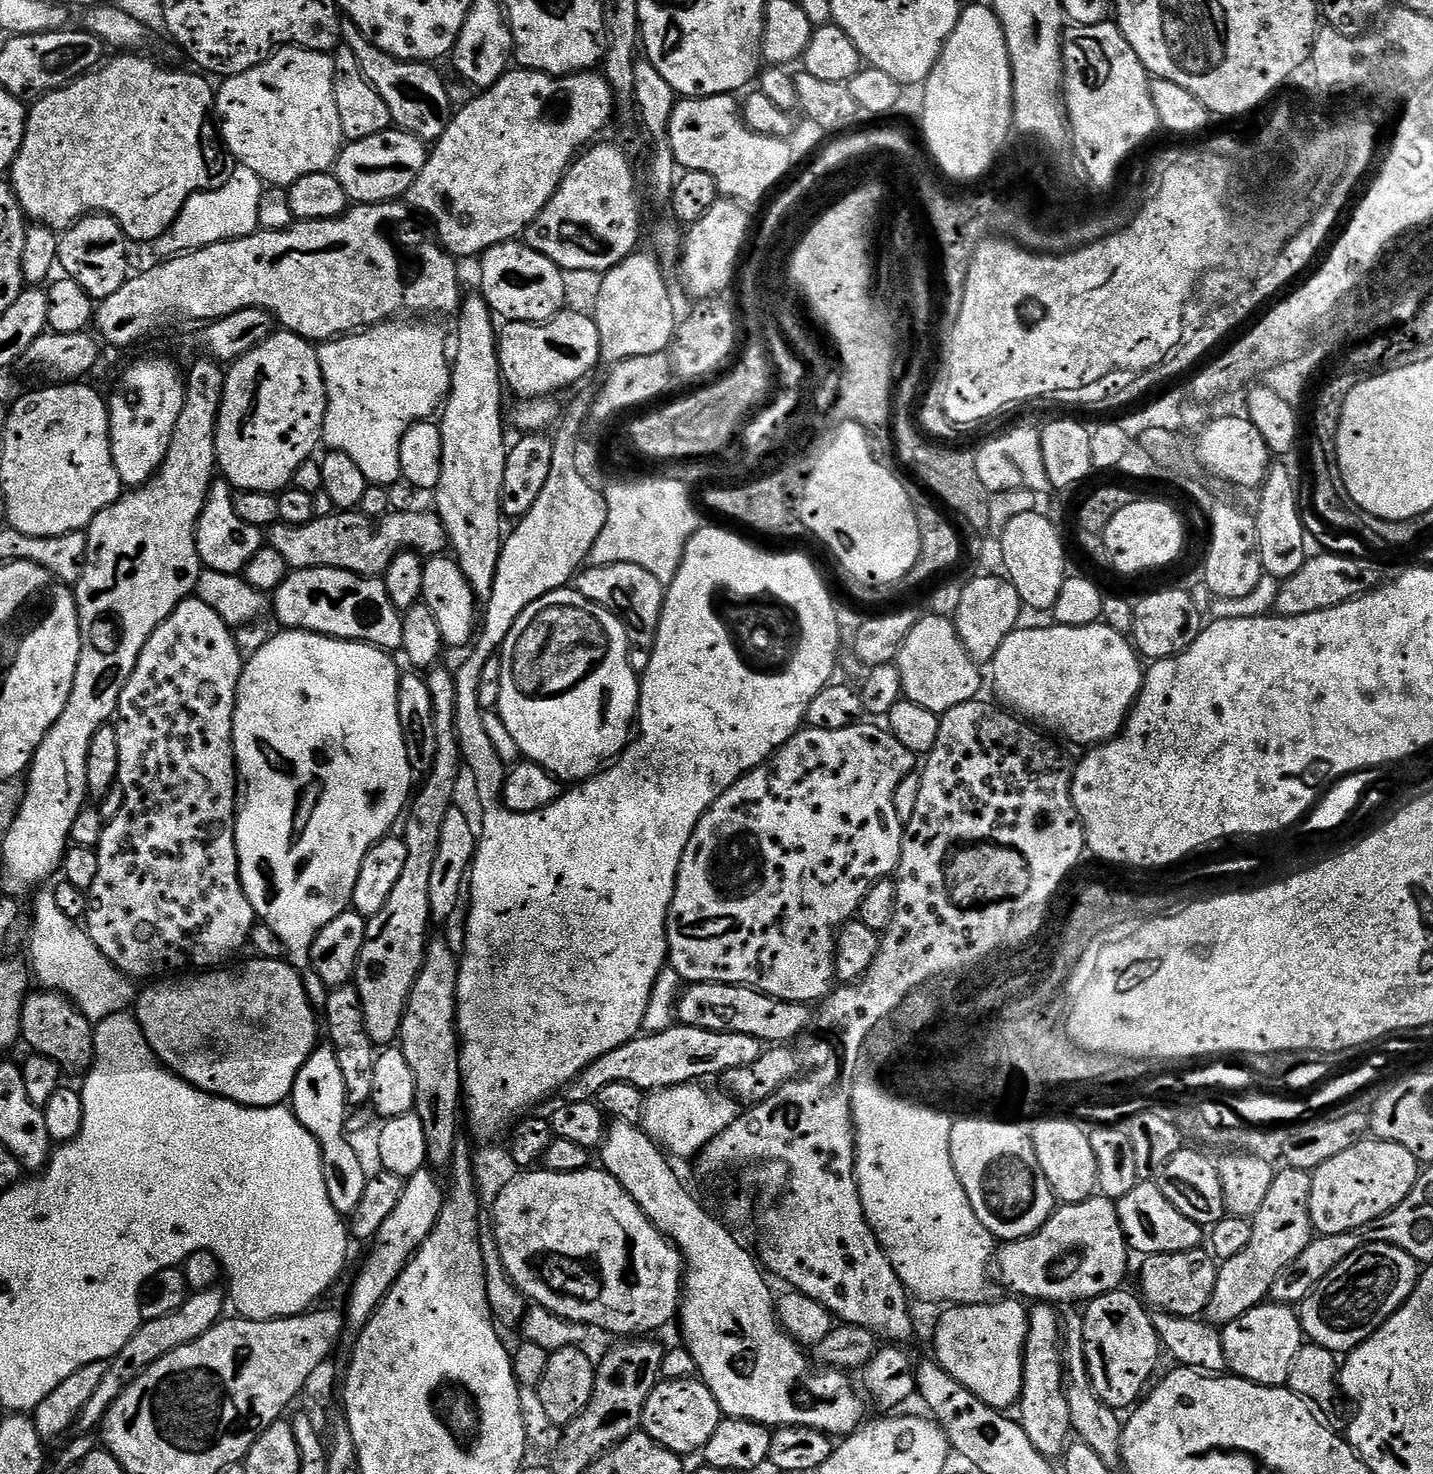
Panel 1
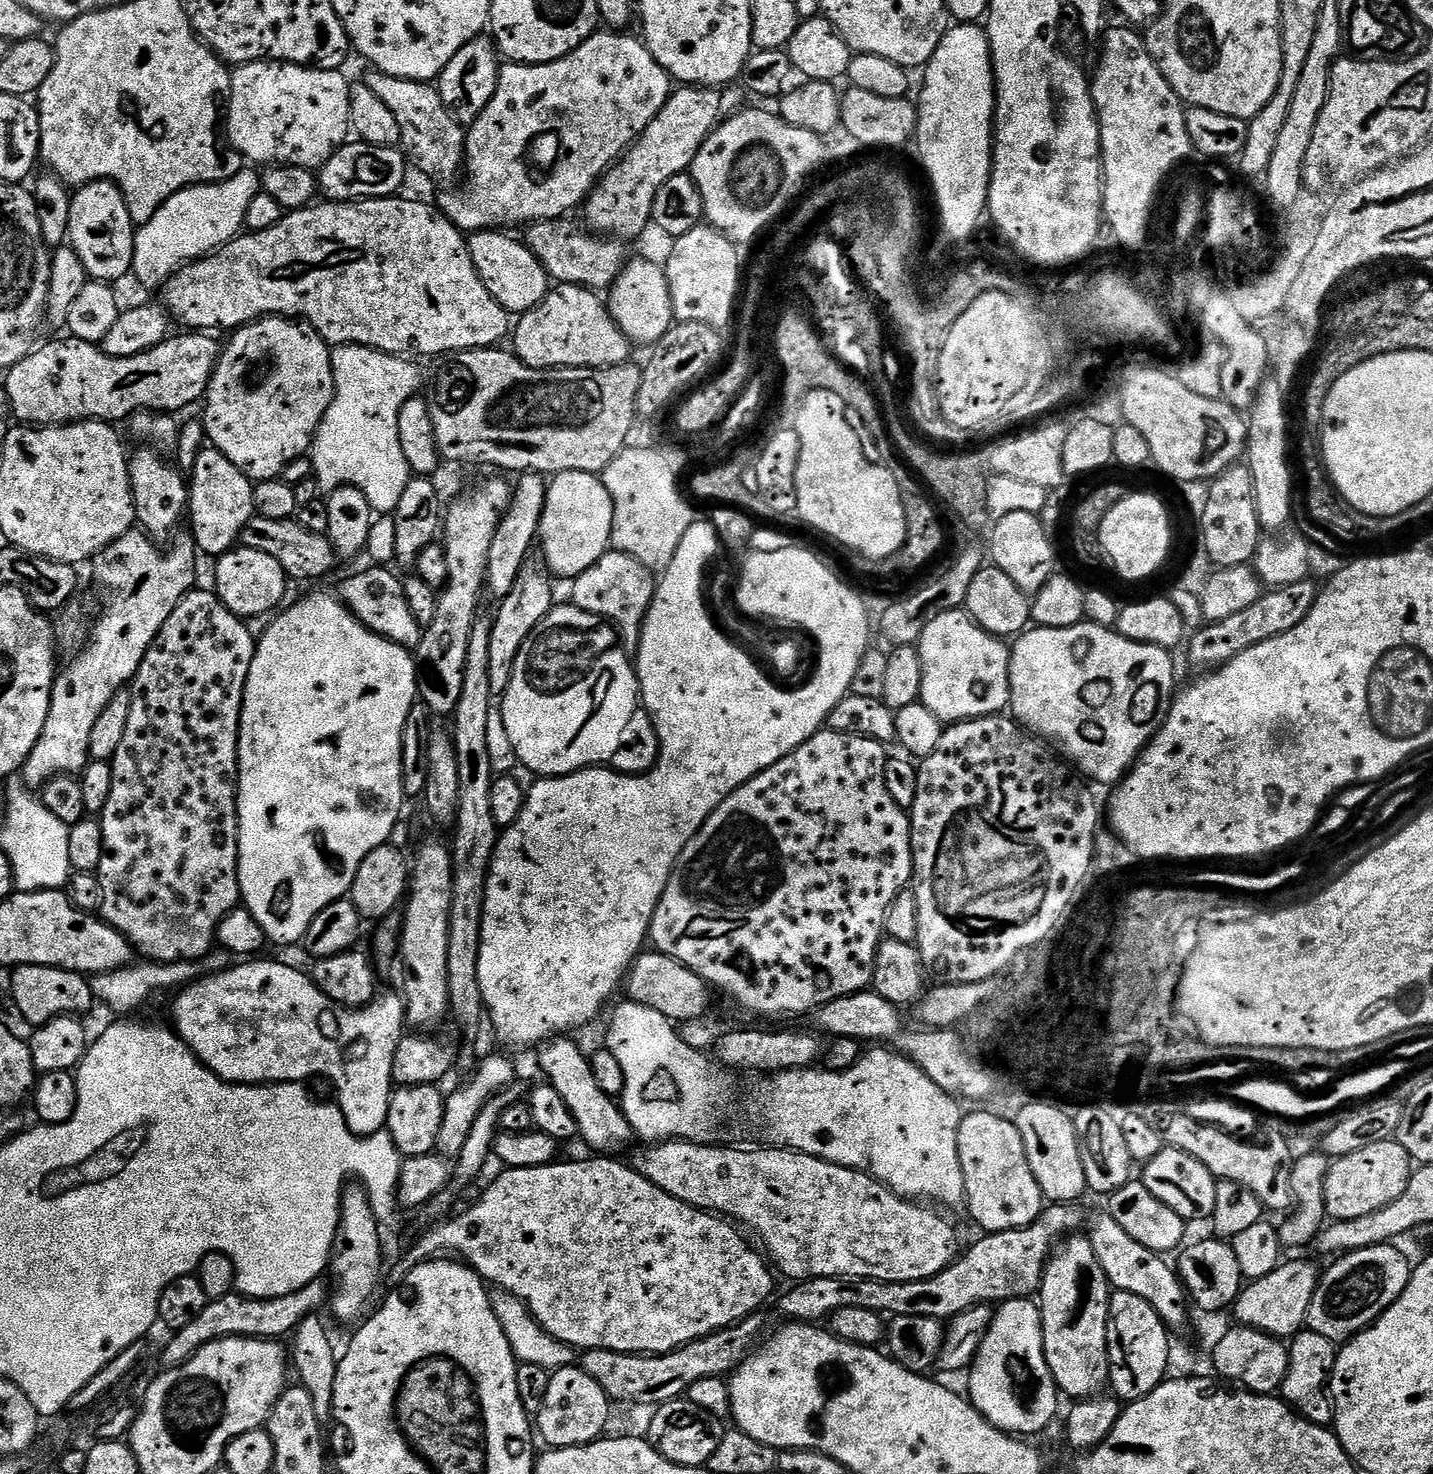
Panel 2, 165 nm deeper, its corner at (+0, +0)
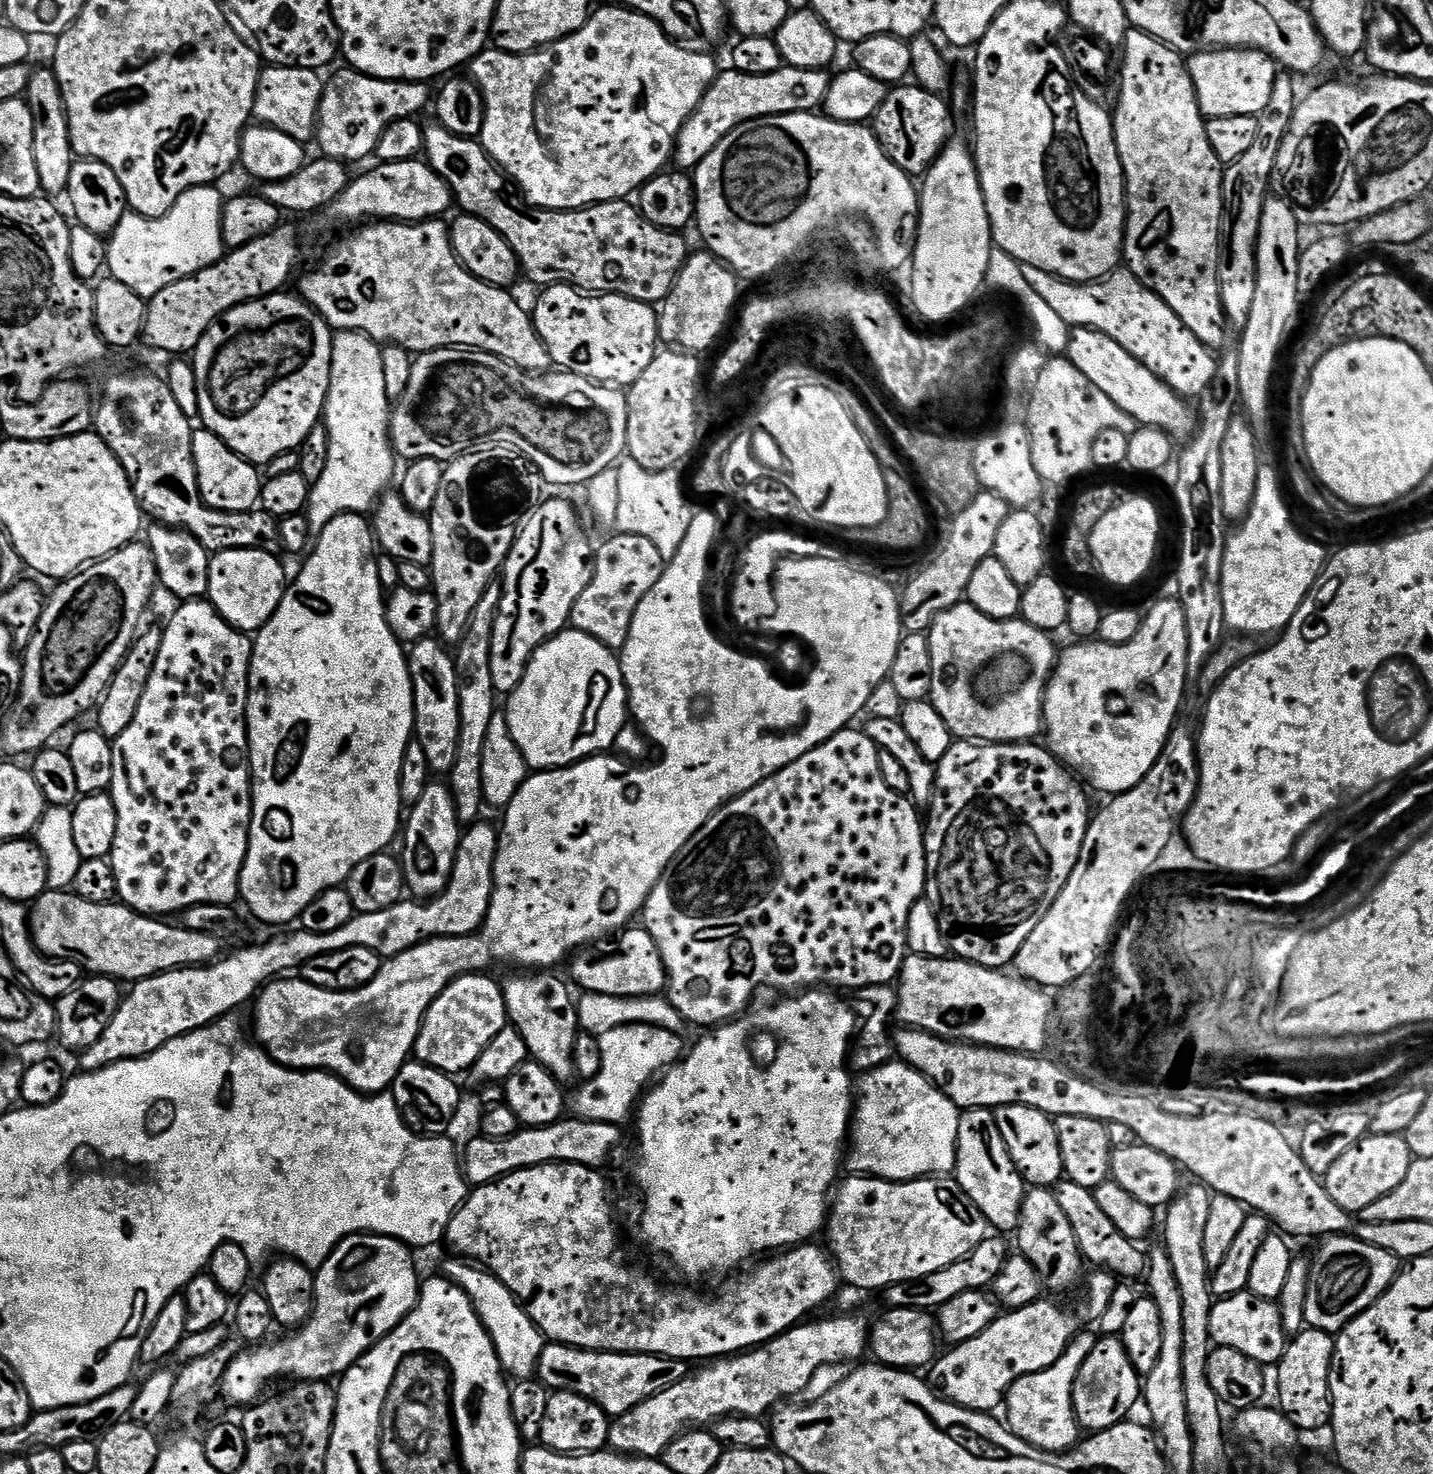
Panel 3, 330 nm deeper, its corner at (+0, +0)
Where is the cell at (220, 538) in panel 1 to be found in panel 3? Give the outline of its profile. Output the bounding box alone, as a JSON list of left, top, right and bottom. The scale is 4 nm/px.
[192,426,261,512]

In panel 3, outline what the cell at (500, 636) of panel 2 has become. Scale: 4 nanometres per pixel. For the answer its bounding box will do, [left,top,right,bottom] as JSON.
[490,499,594,694]

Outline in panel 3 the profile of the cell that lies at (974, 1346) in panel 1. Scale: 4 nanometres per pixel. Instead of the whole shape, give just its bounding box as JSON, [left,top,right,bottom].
[1006,1331,1096,1452]

